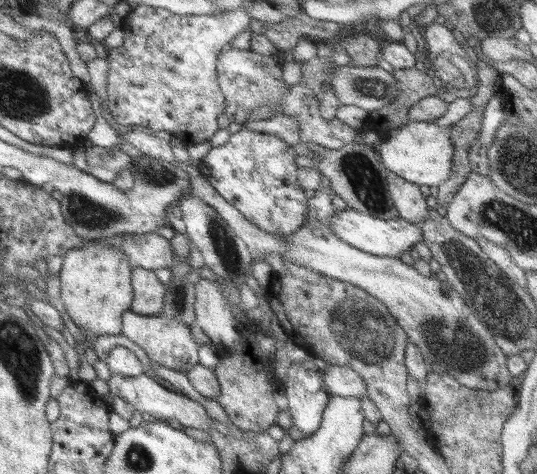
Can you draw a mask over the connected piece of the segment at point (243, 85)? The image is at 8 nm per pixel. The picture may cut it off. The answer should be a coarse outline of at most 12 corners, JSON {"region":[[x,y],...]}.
{"region":[[218,53],[222,115],[242,124],[272,107],[296,119],[298,141],[325,149],[357,131],[319,115],[309,82],[288,86],[278,55]]}

